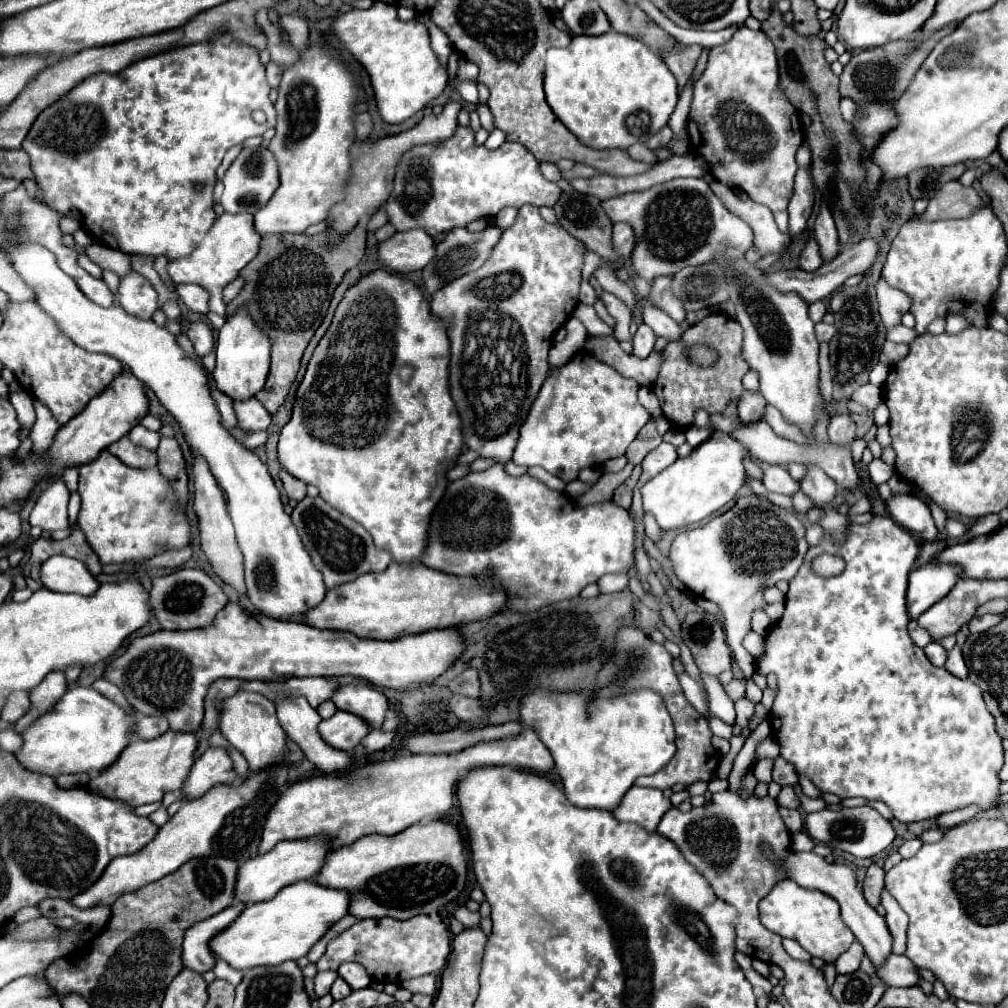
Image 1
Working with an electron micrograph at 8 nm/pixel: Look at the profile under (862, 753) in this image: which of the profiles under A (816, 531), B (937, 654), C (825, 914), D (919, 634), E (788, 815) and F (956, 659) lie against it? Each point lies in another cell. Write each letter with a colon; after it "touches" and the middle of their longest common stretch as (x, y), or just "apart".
A: touches (819, 542)
B: touches (929, 660)
C: apart
D: touches (910, 636)
E: apart
F: touches (954, 674)

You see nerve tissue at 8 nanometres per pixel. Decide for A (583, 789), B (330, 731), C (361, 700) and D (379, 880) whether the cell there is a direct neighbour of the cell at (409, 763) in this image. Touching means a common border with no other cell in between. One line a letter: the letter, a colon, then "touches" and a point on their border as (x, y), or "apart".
A: touches (543, 743)
B: apart
C: apart
D: touches (388, 834)

